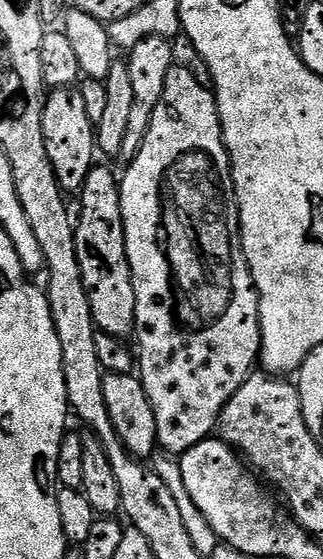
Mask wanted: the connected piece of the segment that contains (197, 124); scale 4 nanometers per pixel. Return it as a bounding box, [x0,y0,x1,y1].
[120,63,262,455]

